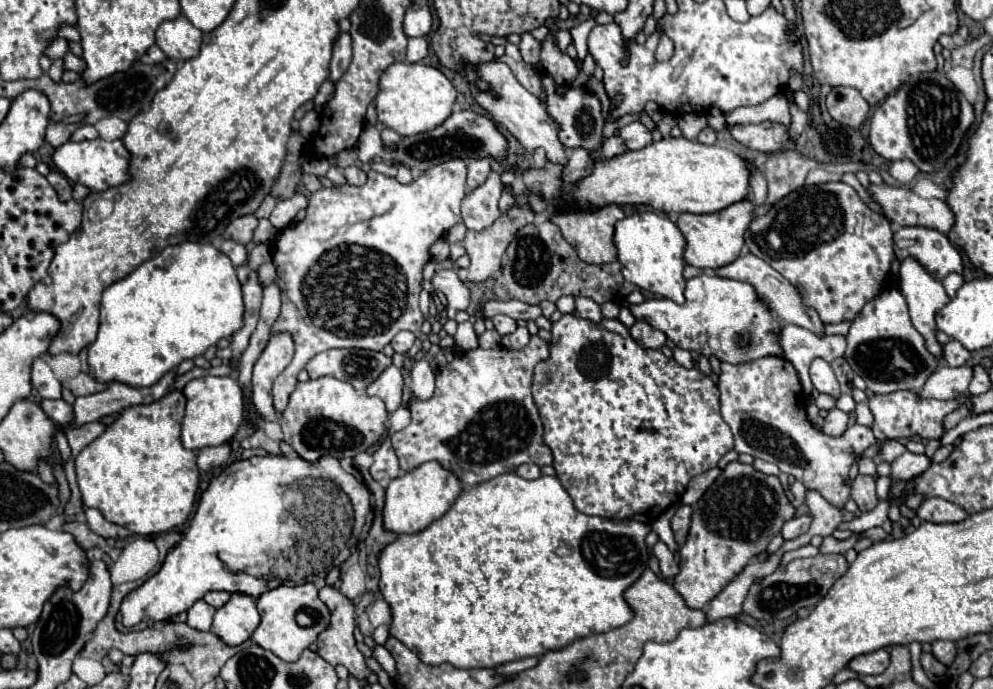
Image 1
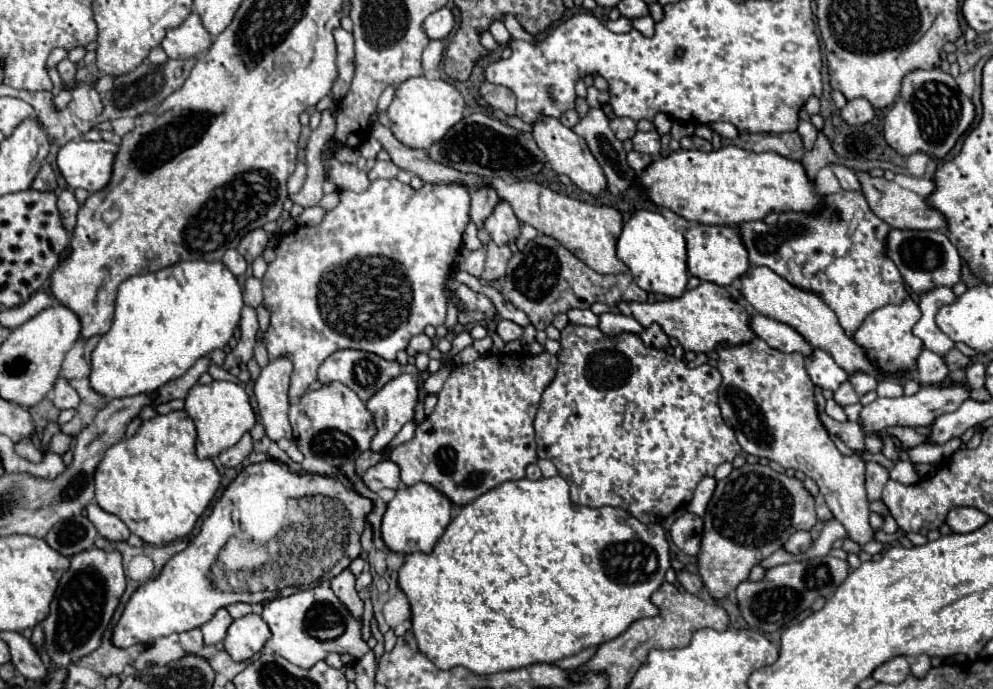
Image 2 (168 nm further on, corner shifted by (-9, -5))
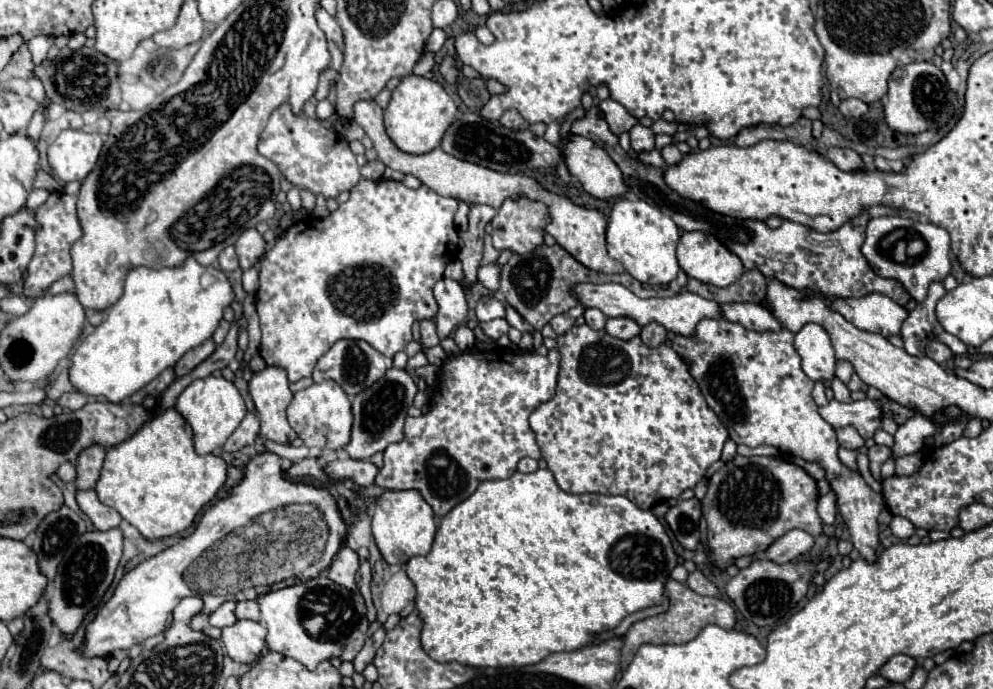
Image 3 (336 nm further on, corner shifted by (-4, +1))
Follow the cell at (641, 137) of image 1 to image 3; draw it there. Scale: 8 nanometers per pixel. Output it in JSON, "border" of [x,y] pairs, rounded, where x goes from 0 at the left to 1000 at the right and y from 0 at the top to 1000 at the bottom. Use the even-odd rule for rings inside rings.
{"border":[[[639,180],[633,194],[635,194],[635,215],[639,221],[654,221],[660,215],[660,209],[658,209],[660,194],[656,192],[656,186],[652,186],[648,180]]]}

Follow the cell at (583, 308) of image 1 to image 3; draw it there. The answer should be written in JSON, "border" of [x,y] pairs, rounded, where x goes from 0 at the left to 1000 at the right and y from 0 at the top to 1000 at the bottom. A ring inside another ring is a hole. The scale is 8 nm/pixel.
{"border":[[[613,462],[609,479],[611,479],[611,485],[615,485],[619,491],[635,493],[635,491],[644,488],[646,473],[641,467],[637,467],[635,462]]]}

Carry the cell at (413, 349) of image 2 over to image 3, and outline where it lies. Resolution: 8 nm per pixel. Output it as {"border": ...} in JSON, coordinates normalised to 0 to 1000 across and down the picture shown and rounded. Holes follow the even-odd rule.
{"border":[[[424,464],[424,499],[428,505],[434,505],[434,502],[440,502],[442,499],[438,467],[436,464]]]}

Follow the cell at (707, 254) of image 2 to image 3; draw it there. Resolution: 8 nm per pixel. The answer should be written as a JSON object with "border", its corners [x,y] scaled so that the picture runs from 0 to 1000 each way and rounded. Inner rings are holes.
{"border":[[[688,337],[682,357],[682,377],[686,392],[708,412],[734,415],[748,398],[748,383],[716,340]]]}

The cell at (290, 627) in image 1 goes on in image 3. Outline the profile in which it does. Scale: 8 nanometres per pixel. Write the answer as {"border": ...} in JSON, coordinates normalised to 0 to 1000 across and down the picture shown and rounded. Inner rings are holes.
{"border":[[[319,836],[309,845],[275,856],[259,868],[263,880],[261,906],[269,911],[269,939],[317,972],[321,961],[341,955],[355,958],[370,929],[370,882],[362,856],[353,859],[331,839]]]}

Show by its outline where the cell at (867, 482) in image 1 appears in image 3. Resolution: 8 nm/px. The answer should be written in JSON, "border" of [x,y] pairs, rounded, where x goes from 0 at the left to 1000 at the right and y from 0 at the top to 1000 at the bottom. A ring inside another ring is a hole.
{"border":[[[881,644],[879,650],[875,650],[877,685],[879,685],[879,691],[881,691],[883,697],[887,697],[887,694],[885,694],[885,682],[887,682],[887,673],[889,673],[895,662],[897,662],[897,650],[895,650],[895,647],[885,647],[885,644]]]}

